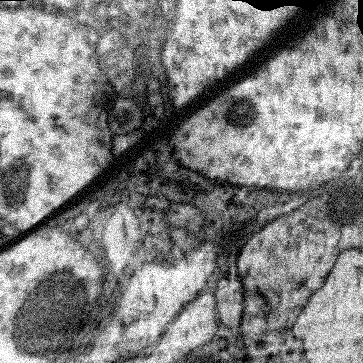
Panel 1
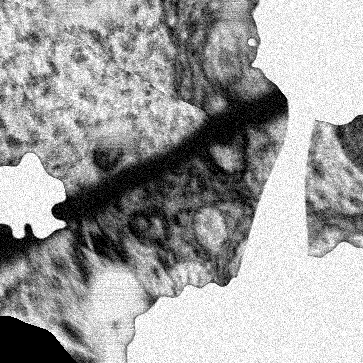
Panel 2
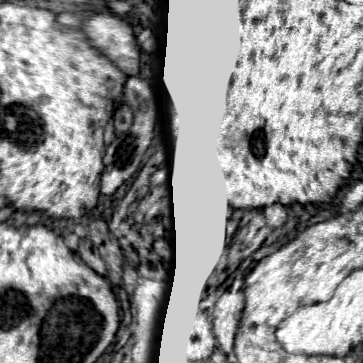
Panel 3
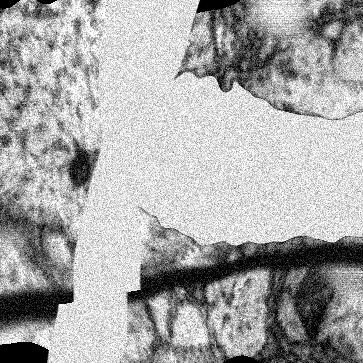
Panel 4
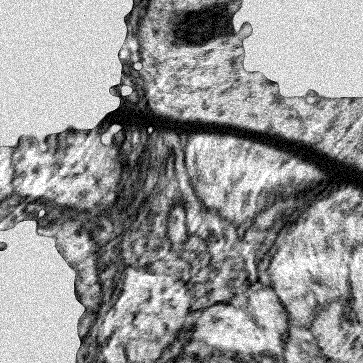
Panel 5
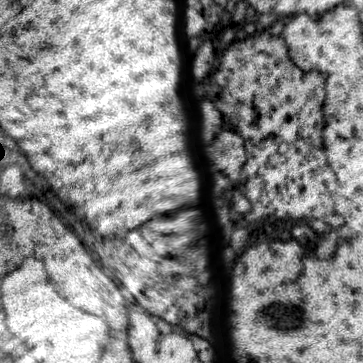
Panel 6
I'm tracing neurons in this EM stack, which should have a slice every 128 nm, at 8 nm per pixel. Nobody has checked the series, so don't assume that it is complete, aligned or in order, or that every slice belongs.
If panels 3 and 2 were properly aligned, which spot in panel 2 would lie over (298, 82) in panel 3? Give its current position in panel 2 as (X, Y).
(65, 112)

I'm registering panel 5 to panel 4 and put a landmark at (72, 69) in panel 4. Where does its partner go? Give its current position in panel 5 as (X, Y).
(251, 79)

